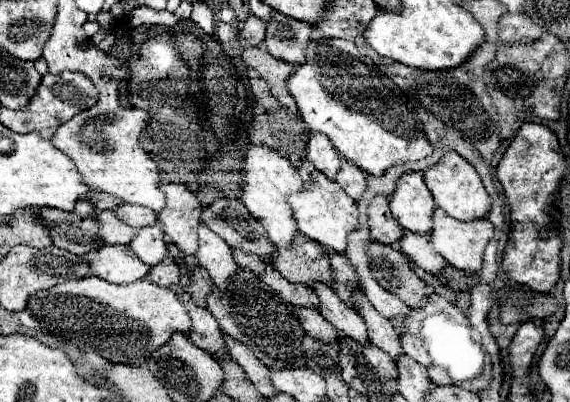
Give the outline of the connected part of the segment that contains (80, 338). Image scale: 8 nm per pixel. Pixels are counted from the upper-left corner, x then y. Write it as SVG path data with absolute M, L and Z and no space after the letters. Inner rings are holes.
M93 275L71 279L29 297L25 311L43 325L45 333L75 345L79 351L93 351L111 363L133 363L139 367L171 333L189 333L191 329L187 311L175 291L147 279L129 285L115 285Z

